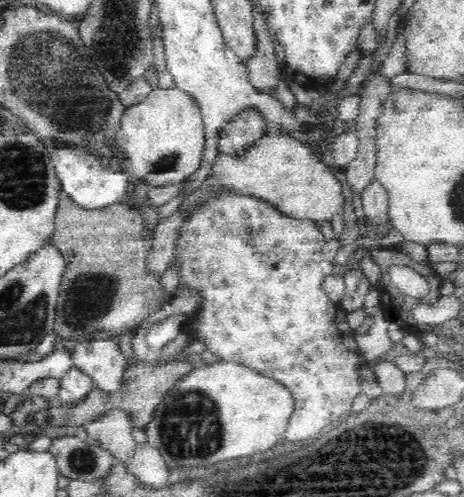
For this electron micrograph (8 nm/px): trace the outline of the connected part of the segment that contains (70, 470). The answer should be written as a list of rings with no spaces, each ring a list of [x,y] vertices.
[[[76,436],[56,438],[49,449],[55,453],[61,474],[71,480],[106,480],[120,463],[115,452],[108,447]]]

